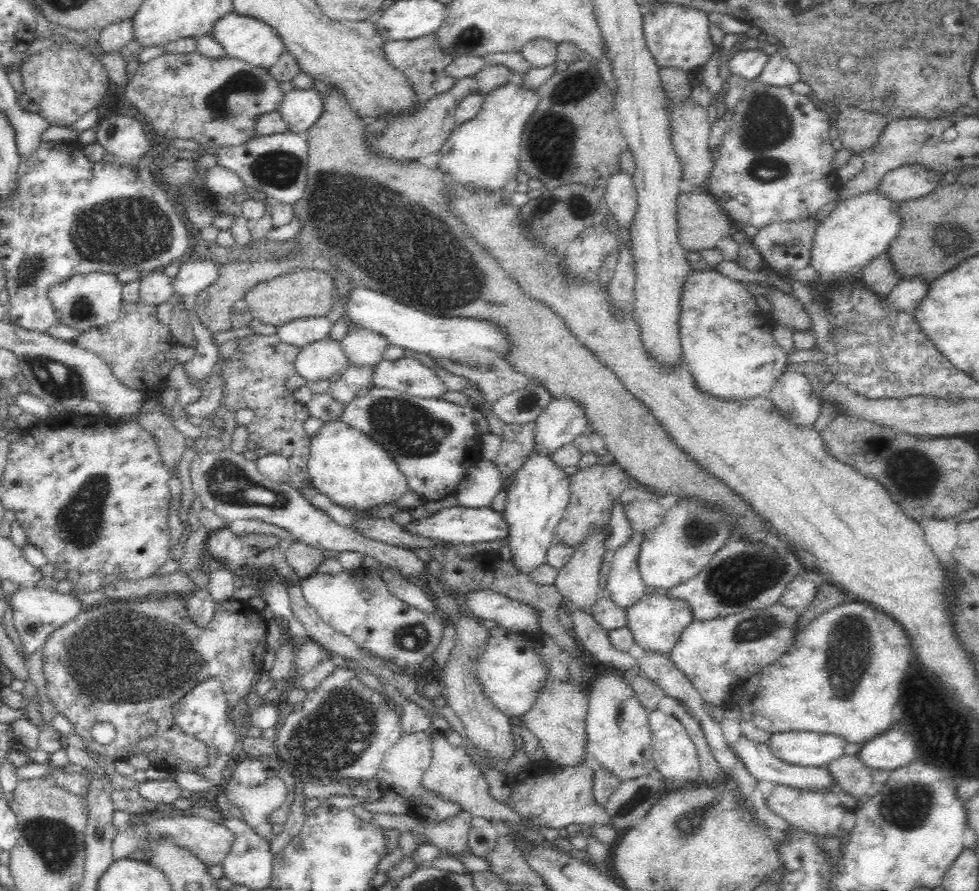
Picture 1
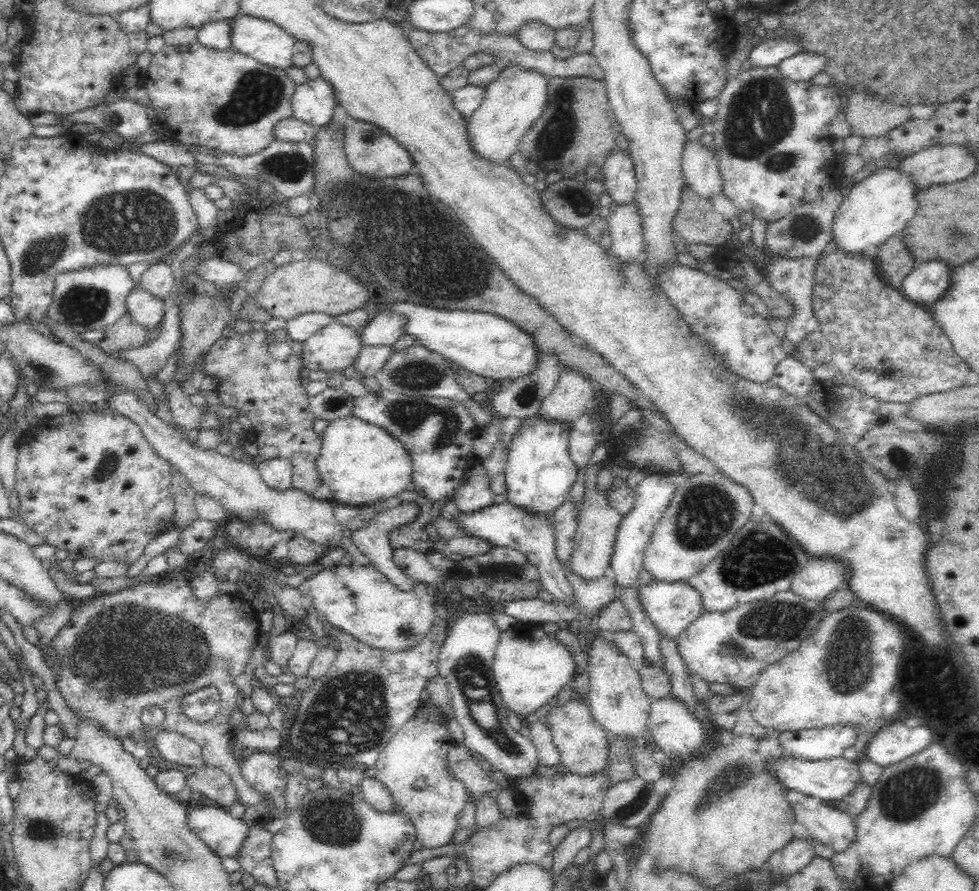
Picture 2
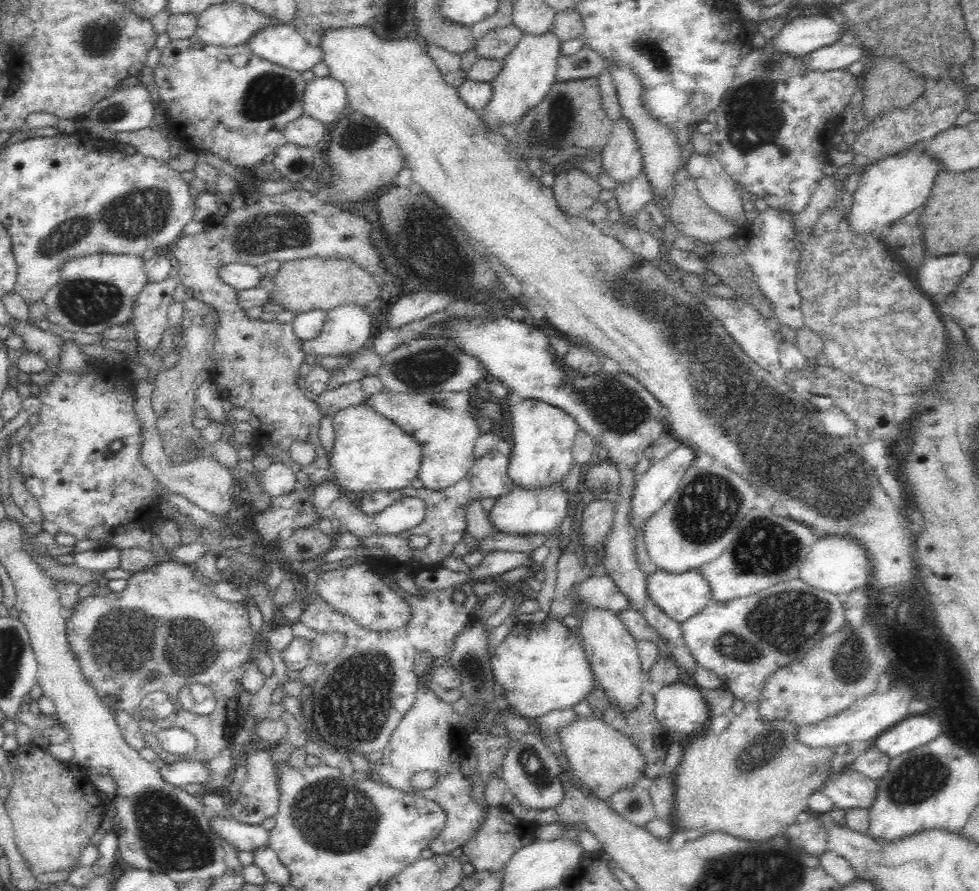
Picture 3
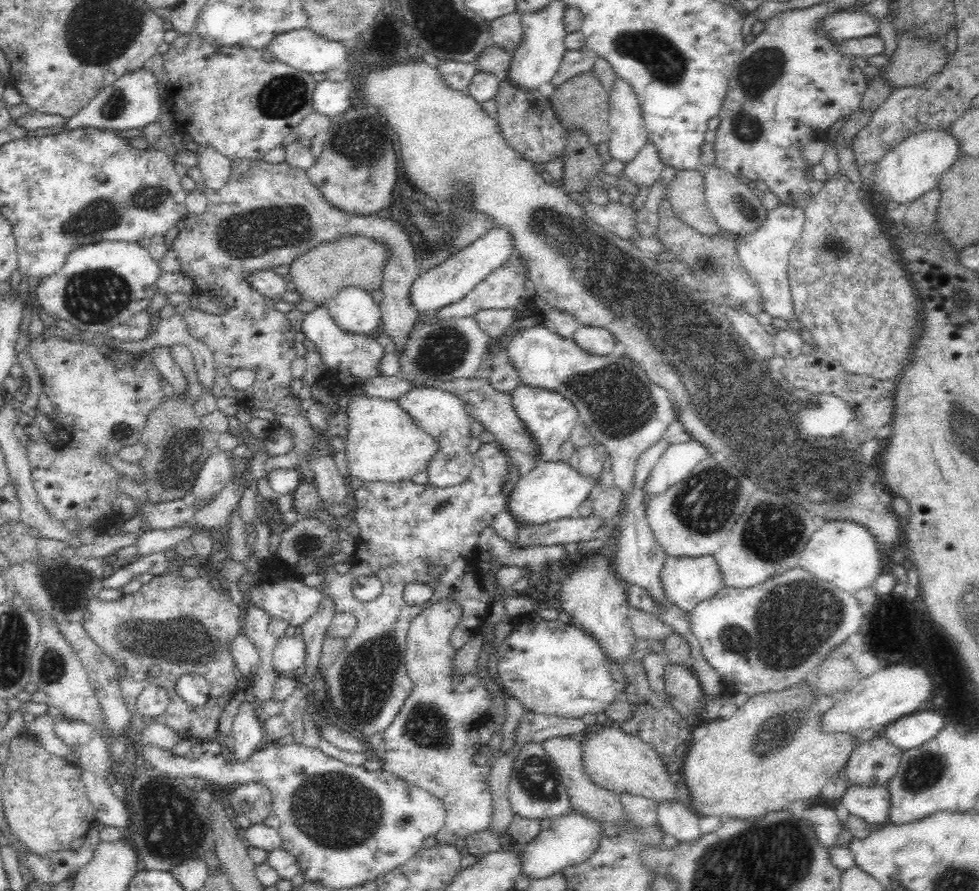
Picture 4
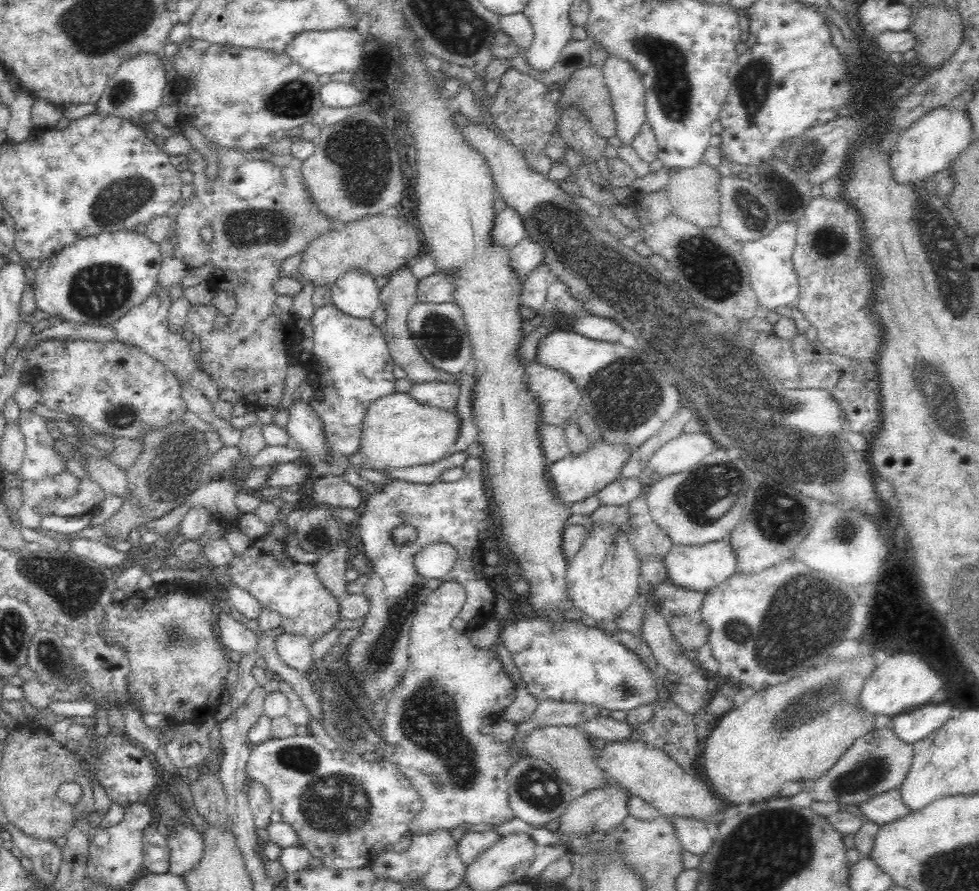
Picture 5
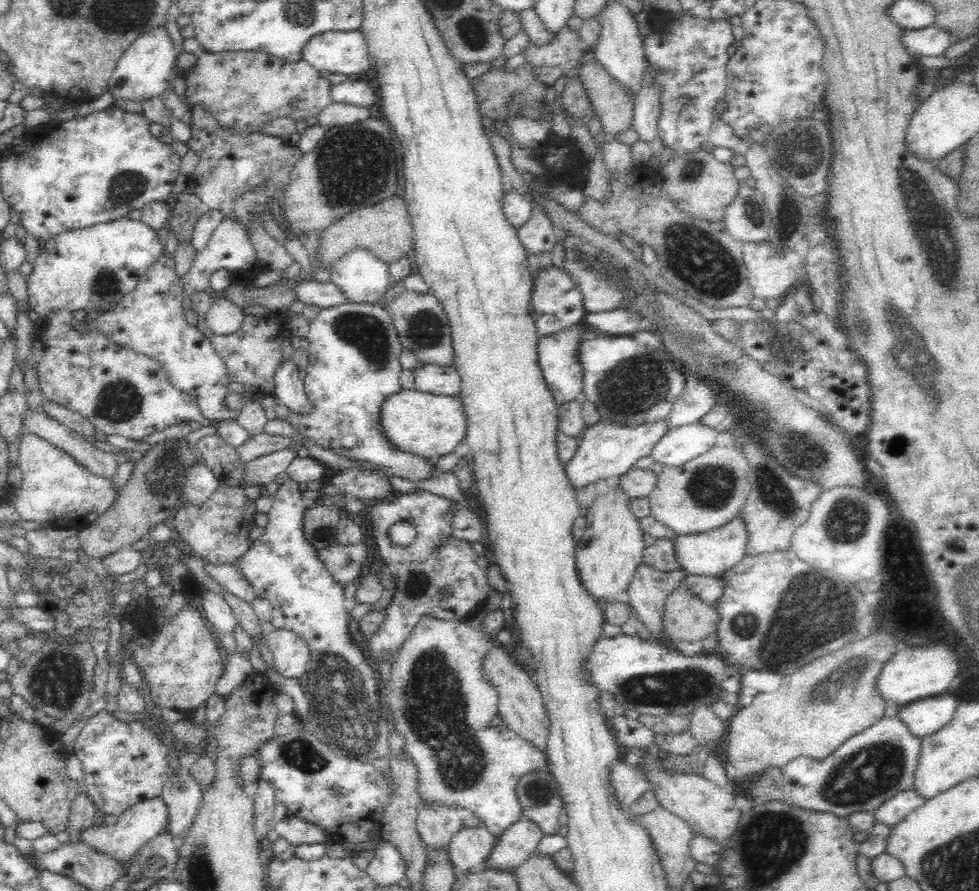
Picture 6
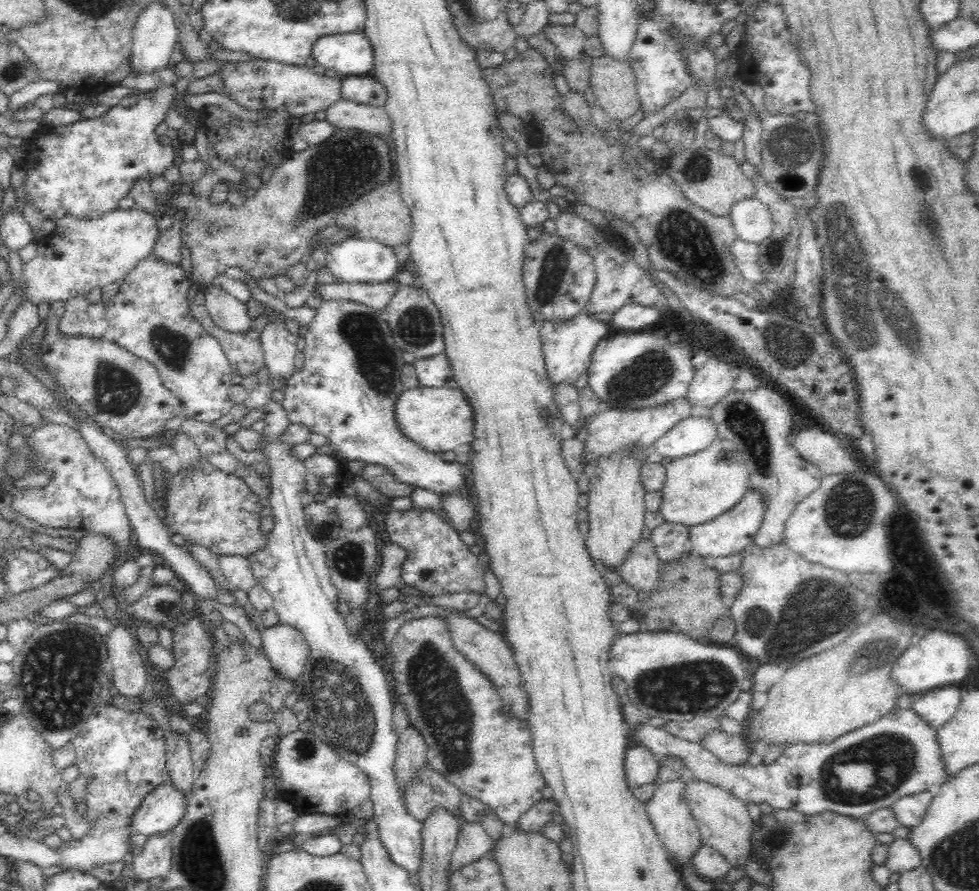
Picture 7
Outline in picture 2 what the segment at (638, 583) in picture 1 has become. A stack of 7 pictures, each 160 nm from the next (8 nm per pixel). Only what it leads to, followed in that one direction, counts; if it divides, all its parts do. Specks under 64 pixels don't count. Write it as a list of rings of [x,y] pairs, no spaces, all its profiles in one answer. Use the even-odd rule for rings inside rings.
[[[650,473],[633,488],[634,506],[628,516],[624,516],[621,520],[610,560],[610,567],[614,571],[614,586],[617,590],[640,586],[637,579],[643,568],[646,545],[676,489],[668,478],[670,474]]]

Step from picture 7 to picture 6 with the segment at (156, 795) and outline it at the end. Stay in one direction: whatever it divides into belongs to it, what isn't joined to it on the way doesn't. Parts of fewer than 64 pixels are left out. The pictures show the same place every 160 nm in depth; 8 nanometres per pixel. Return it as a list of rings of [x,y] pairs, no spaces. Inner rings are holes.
[[[162,797],[143,800],[133,804],[125,810],[116,820],[115,824],[103,824],[100,821],[82,831],[82,842],[94,851],[114,857],[124,867],[134,861],[134,856],[140,851],[146,842],[157,834],[162,834],[168,823],[168,811]]]

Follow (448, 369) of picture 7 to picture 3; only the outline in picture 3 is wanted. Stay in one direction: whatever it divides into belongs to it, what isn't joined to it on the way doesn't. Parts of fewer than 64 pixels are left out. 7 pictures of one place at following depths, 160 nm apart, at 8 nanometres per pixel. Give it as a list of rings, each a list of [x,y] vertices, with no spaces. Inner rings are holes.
[[[384,390],[364,400],[374,413],[396,424],[416,440],[422,459],[418,478],[424,488],[442,490],[462,480],[473,466],[474,446],[481,436],[474,416],[470,414],[472,394],[464,392],[394,393]]]

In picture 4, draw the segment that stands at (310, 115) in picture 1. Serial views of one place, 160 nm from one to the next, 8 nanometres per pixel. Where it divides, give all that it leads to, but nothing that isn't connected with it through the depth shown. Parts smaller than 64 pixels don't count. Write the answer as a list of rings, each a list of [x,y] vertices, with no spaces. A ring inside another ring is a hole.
[[[324,79],[317,82],[312,92],[312,110],[330,118],[354,108],[352,87],[344,82]]]

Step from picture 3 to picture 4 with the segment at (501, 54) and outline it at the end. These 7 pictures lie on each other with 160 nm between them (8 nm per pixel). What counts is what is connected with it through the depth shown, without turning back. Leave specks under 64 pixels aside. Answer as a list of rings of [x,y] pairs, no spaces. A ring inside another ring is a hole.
[[[510,13],[489,21],[490,46],[512,52],[522,39],[521,14]]]

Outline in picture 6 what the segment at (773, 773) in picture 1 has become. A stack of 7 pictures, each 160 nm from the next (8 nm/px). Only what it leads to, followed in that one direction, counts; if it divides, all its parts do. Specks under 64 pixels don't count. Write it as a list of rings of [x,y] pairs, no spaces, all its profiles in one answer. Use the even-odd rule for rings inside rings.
[[[914,789],[904,790],[880,804],[872,811],[872,815],[878,823],[882,822],[882,824],[892,827],[904,820],[904,816],[908,816],[910,812],[922,806],[925,801]]]

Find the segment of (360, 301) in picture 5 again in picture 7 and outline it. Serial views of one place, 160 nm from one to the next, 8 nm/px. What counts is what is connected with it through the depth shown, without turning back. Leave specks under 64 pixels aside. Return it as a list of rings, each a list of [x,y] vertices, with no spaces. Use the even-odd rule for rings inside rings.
[[[348,237],[325,250],[326,267],[340,282],[347,283],[385,283],[400,269],[396,256],[390,247],[370,238]]]

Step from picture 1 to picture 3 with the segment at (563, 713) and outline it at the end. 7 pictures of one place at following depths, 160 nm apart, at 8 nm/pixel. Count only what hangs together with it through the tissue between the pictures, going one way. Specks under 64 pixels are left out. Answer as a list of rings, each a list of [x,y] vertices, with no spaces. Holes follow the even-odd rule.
[[[600,714],[588,717],[575,716],[568,726],[558,731],[563,754],[571,771],[590,789],[598,799],[608,799],[618,788],[645,780],[640,770],[644,768],[644,759],[640,751],[632,745],[624,734],[614,730]]]

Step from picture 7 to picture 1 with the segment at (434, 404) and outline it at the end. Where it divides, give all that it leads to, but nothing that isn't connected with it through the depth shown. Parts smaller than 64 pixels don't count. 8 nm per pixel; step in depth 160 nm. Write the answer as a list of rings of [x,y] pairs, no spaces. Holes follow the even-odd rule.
[[[340,420],[324,423],[310,442],[307,461],[310,484],[338,506],[366,512],[372,507],[398,500],[409,490],[406,477],[402,476],[384,448]]]

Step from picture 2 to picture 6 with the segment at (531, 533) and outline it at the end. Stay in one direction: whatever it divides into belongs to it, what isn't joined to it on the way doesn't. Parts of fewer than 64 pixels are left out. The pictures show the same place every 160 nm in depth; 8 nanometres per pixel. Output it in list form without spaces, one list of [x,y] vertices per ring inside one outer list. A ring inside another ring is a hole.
[[[667,420],[646,426],[634,426],[627,428],[618,424],[607,424],[600,421],[598,424],[584,430],[578,441],[578,449],[571,460],[564,464],[565,474],[570,479],[570,486],[574,491],[578,491],[590,484],[595,484],[598,480],[606,480],[622,476],[636,466],[637,461],[646,456],[650,456],[654,446],[660,438],[669,431]]]

